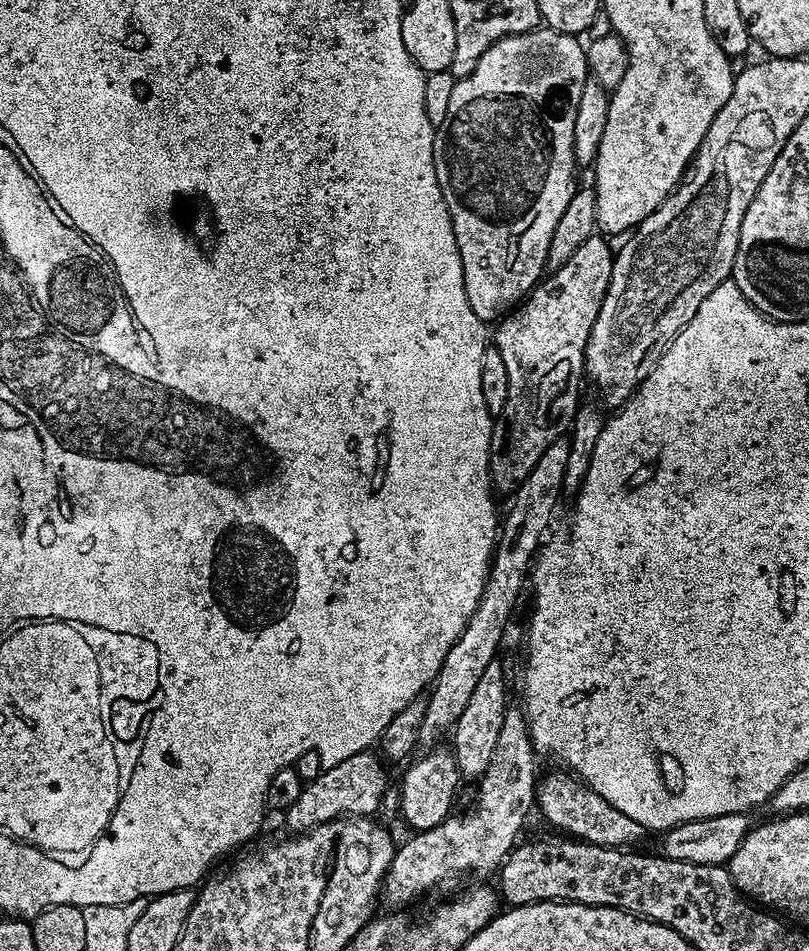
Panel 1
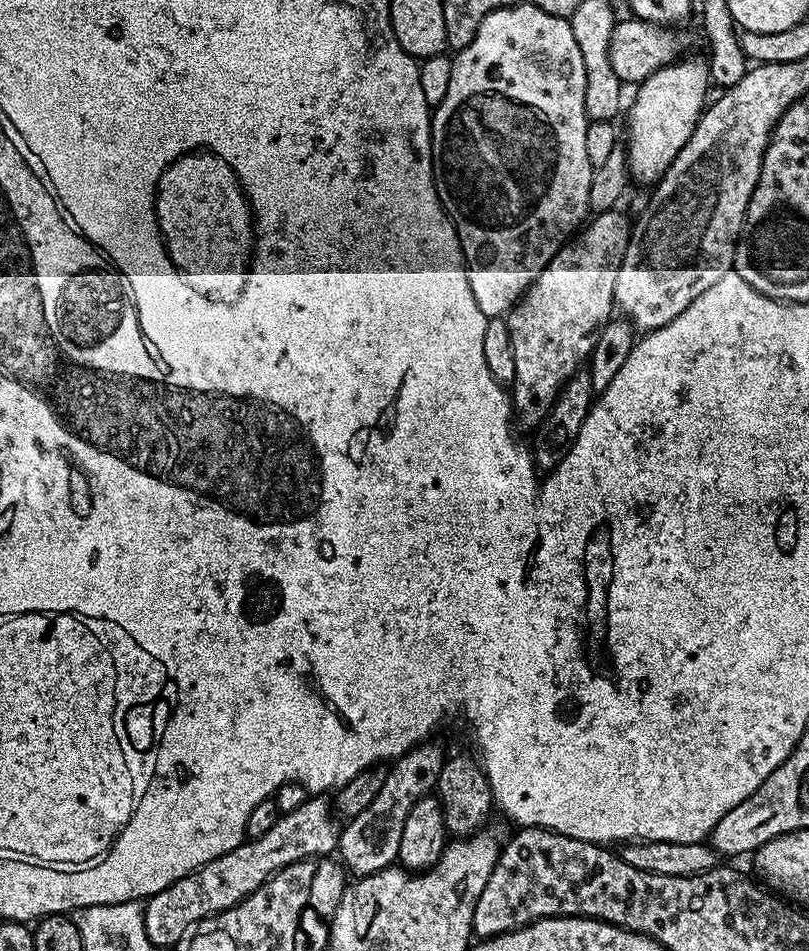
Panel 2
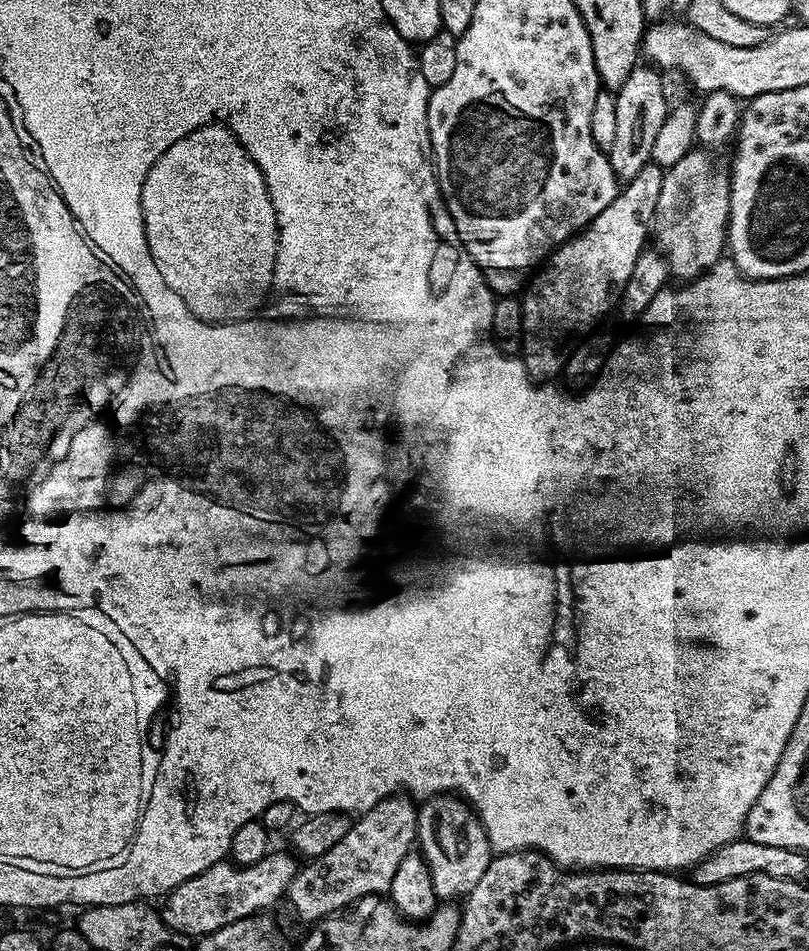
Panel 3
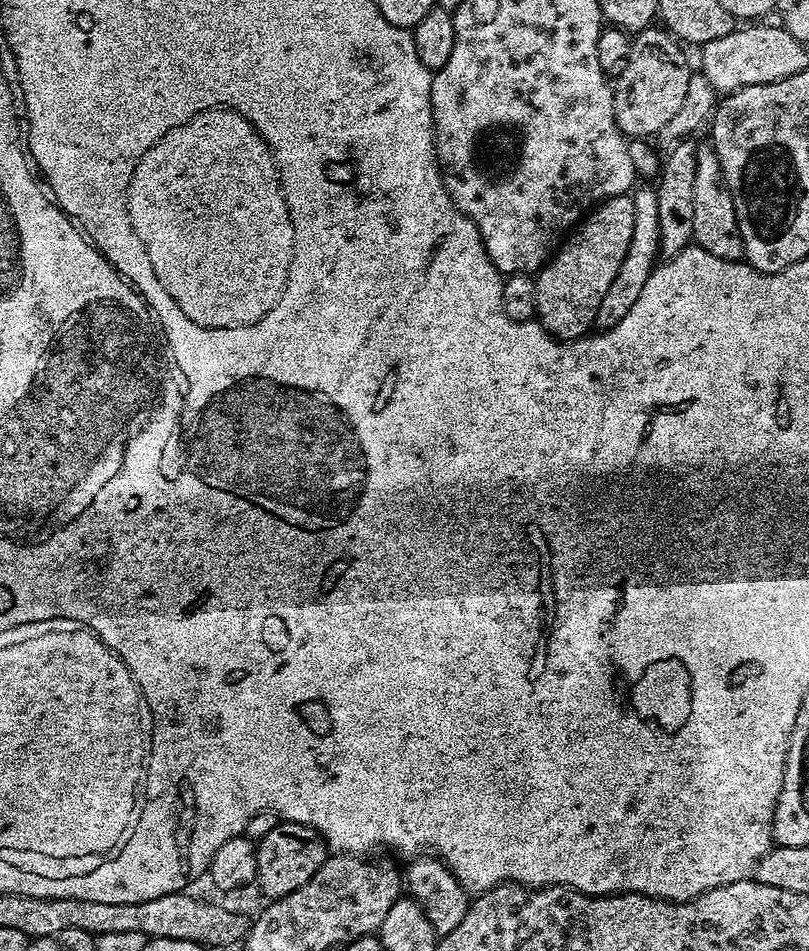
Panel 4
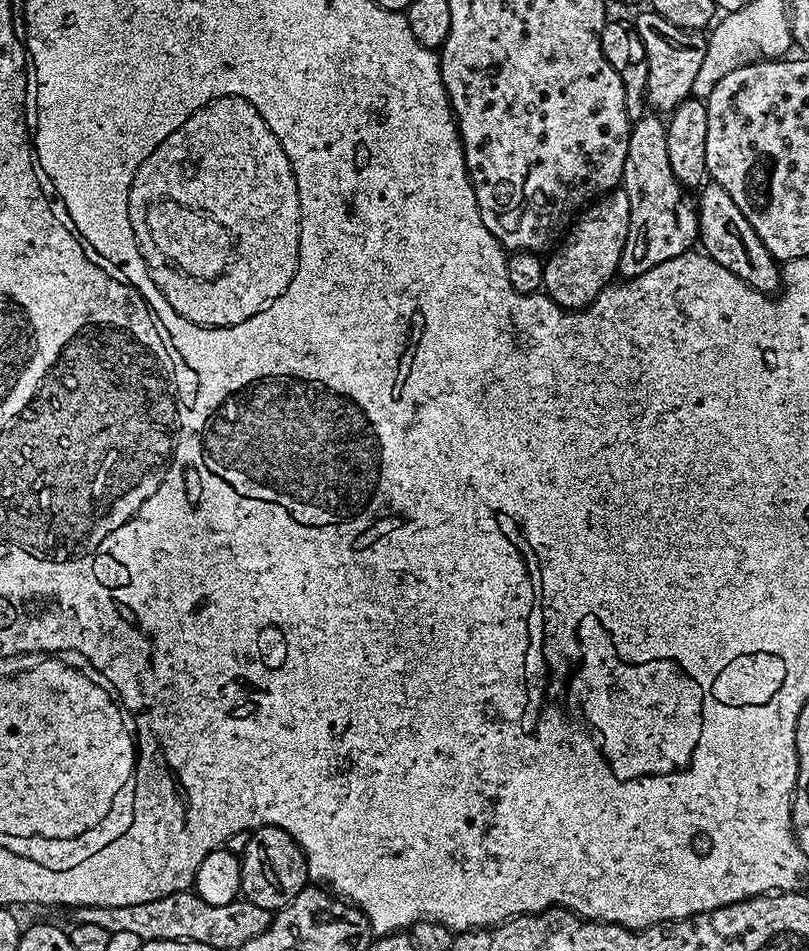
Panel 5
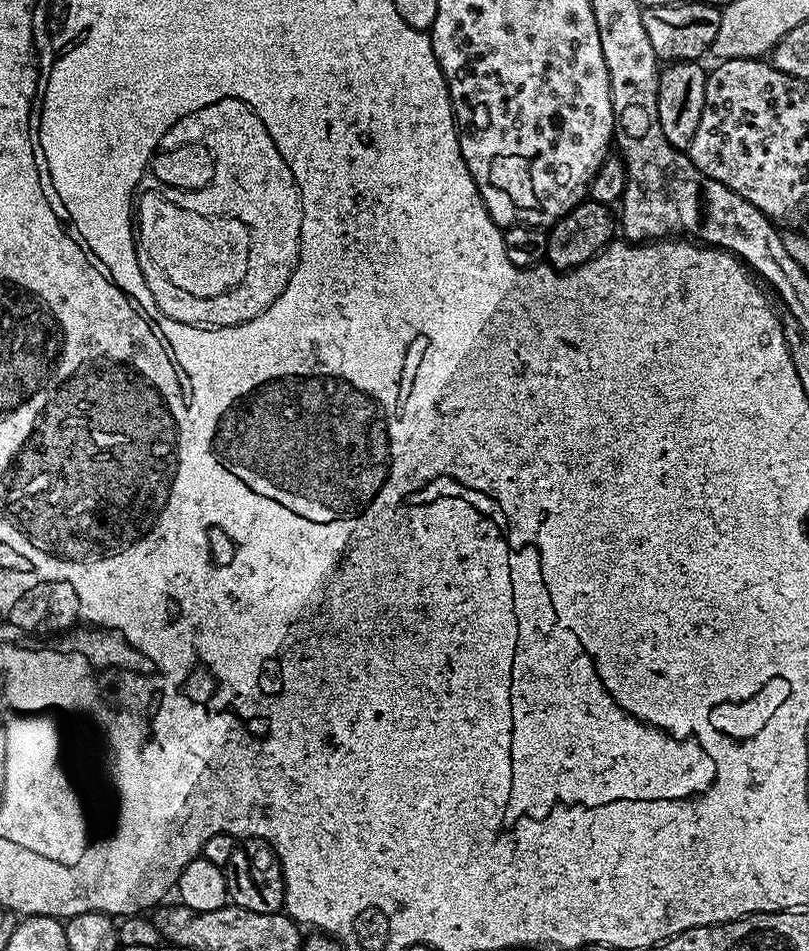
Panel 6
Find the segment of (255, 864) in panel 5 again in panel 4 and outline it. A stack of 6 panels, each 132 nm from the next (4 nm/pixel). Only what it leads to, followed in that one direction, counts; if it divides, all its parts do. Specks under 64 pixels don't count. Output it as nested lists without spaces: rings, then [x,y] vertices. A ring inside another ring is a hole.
[[[281,821],[257,841],[258,874],[257,887],[273,900],[293,893],[299,886],[305,885],[318,872],[323,862],[328,860],[330,849],[320,832],[313,827],[292,821]]]

